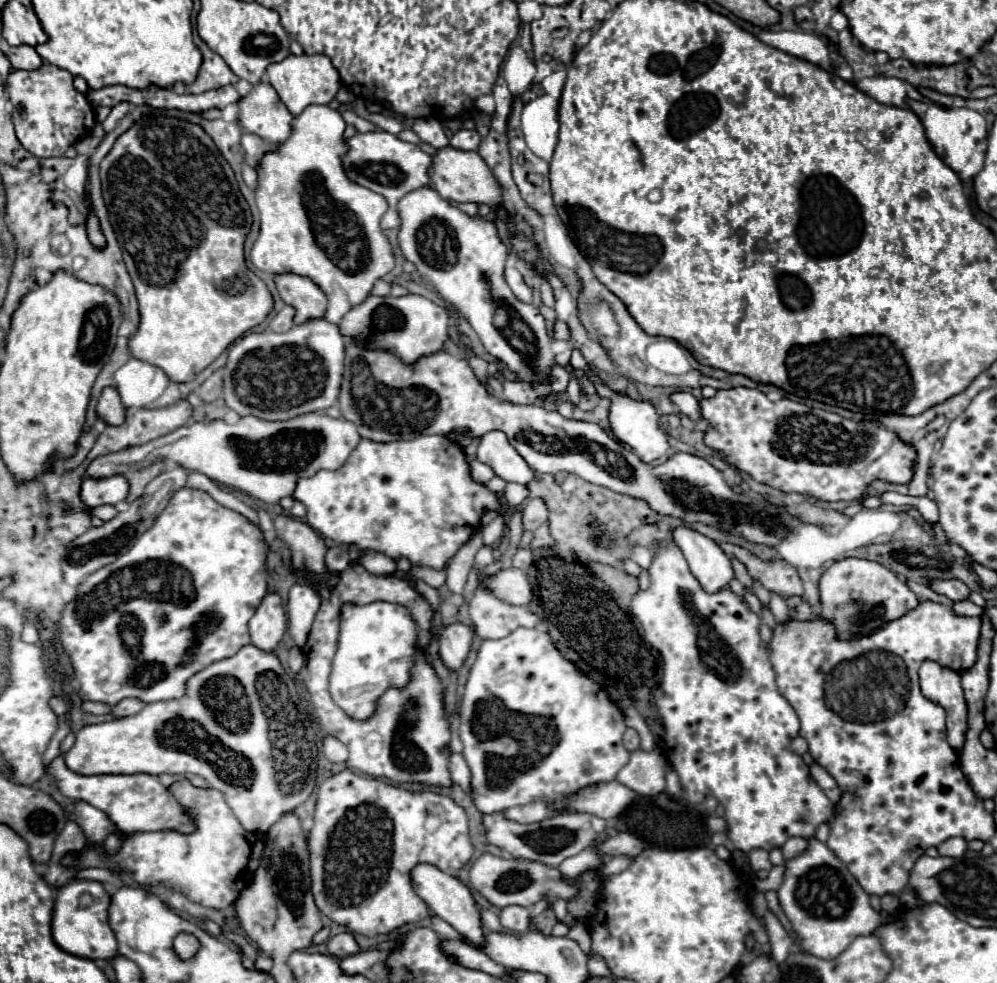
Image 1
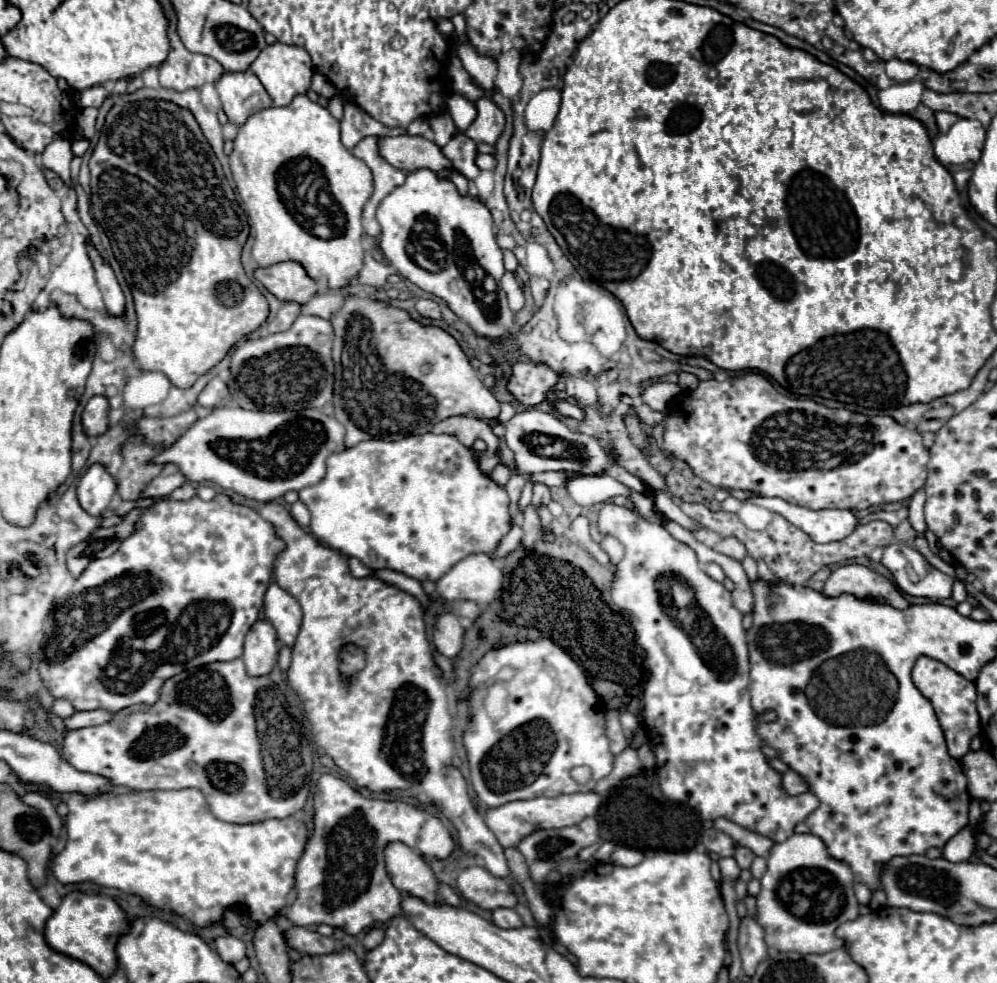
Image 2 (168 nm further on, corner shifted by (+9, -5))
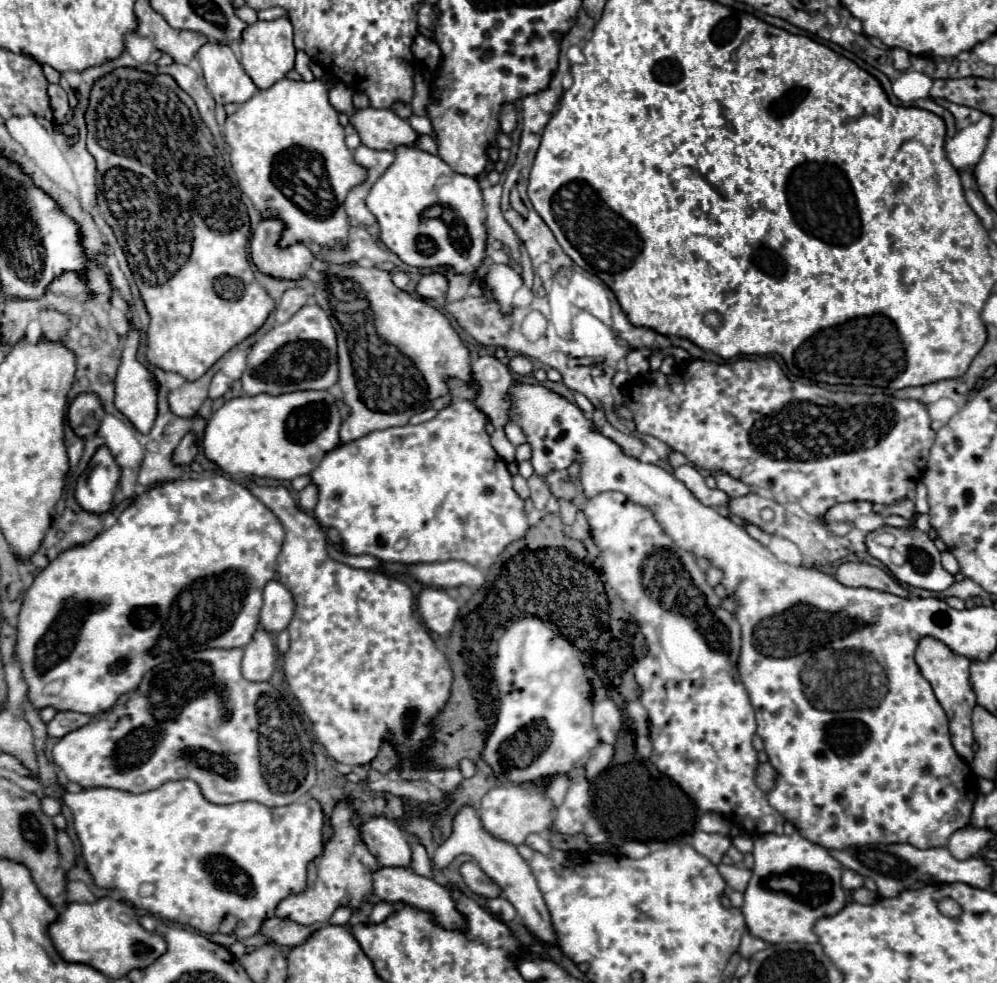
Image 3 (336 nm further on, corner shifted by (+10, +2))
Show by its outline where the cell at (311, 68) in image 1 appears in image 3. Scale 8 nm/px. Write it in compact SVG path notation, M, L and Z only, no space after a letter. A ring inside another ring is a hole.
M287 18L277 20L257 20L247 24L245 32L241 32L241 66L247 76L257 84L257 88L267 90L277 80L285 78L285 74L293 68L295 62L295 46L293 46L293 26Z

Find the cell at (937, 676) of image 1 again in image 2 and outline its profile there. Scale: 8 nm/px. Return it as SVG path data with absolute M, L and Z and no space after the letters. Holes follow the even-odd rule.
M920 657L912 669L912 679L918 691L934 705L934 711L938 715L940 727L946 737L948 751L954 759L962 759L970 751L970 741L974 735L980 733L980 721L978 721L978 711L976 711L976 687L972 681L966 681L962 675L956 671L948 669L944 663L930 659L930 657Z

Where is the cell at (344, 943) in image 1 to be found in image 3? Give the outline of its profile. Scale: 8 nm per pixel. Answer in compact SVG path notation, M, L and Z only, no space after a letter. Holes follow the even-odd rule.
M269 918L265 924L261 924L259 934L263 934L269 942L281 944L281 946L297 946L309 938L313 928L301 926L291 920L281 920L281 918Z

